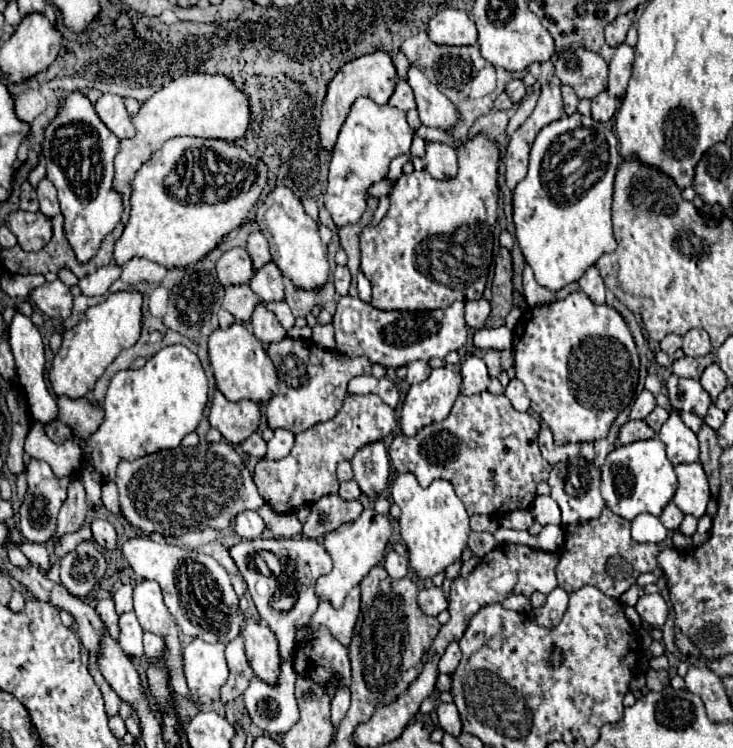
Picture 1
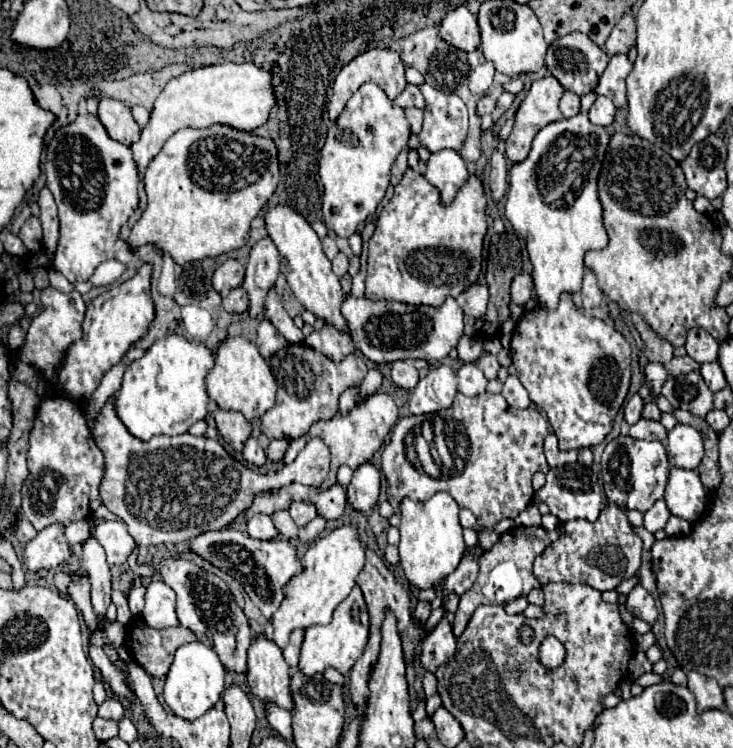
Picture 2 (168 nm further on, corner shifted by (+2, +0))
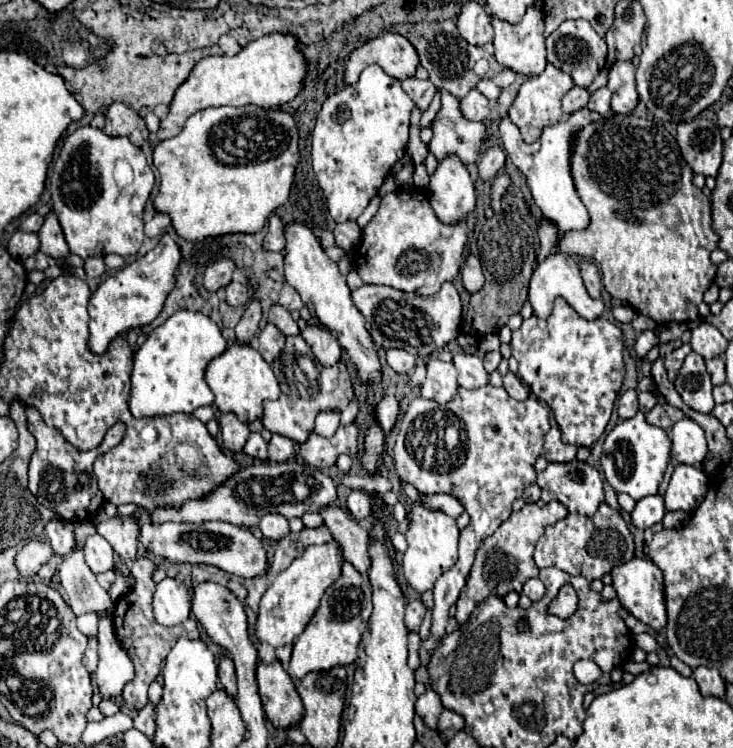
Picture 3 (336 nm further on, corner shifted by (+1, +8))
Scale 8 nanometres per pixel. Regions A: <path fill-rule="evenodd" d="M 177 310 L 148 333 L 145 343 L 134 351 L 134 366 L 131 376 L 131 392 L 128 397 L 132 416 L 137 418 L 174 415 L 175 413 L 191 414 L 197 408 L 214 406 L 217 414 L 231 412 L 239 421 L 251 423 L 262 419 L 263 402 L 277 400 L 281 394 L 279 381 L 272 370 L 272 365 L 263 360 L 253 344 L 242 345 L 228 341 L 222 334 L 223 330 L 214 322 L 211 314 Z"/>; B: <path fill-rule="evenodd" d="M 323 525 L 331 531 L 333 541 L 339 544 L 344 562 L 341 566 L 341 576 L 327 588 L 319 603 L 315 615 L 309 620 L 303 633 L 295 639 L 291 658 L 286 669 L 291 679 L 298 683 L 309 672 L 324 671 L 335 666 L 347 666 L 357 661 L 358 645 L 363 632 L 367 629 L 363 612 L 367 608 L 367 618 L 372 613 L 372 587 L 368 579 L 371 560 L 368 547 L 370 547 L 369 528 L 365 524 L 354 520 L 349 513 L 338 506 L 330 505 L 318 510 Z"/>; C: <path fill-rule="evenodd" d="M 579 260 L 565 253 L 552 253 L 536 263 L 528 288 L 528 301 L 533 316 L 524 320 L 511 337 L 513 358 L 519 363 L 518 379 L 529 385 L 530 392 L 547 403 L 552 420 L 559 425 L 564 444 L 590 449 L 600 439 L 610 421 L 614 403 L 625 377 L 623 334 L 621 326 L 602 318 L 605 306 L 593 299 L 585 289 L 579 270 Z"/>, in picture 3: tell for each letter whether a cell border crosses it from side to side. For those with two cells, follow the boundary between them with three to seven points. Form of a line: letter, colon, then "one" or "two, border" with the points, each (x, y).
A: two, border (229, 341), (224, 350), (206, 366), (204, 371), (204, 380), (213, 394), (213, 405)
B: two, border (344, 561), (348, 561), (367, 577)
C: two, border (533, 315), (545, 318), (551, 311), (554, 300), (559, 296), (586, 319), (600, 317)

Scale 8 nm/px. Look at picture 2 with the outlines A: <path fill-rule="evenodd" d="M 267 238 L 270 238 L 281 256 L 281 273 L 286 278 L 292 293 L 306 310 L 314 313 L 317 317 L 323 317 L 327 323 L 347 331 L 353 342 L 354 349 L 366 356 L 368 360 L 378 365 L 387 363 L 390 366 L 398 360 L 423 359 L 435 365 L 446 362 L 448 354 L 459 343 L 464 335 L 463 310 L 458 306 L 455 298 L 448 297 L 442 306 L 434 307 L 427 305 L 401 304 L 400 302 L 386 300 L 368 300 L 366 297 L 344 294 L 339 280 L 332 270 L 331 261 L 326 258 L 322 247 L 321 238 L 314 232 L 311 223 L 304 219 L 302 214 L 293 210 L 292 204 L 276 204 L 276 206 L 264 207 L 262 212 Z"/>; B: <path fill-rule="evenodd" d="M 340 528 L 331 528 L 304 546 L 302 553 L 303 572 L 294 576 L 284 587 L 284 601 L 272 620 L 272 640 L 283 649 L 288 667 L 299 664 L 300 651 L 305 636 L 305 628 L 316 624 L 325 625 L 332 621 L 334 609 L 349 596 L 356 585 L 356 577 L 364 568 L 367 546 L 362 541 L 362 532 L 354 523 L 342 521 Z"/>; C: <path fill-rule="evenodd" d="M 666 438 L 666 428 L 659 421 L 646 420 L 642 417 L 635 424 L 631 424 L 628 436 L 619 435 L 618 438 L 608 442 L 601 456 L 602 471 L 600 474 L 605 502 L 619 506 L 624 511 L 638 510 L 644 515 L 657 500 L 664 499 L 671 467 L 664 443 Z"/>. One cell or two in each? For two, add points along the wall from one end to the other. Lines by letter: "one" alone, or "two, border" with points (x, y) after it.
A: two, border (347, 295), (340, 304), (340, 314), (344, 320), (346, 330)
B: two, border (304, 629), (302, 627), (295, 628), (289, 634), (287, 643), (283, 648)
C: two, border (628, 436), (651, 440), (658, 439), (663, 442)

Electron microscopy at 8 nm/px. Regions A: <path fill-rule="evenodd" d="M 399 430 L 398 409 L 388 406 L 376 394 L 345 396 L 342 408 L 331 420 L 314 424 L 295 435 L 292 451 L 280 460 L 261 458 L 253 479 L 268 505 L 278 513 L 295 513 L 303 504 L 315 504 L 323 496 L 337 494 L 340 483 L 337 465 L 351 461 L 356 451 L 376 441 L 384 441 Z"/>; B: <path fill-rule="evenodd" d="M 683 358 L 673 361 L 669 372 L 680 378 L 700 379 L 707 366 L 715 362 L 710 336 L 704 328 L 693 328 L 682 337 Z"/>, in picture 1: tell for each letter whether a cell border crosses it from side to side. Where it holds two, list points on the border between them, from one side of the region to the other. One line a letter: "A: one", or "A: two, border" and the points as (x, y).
A: one
B: two, border (713, 353), (694, 358), (690, 355), (685, 355)

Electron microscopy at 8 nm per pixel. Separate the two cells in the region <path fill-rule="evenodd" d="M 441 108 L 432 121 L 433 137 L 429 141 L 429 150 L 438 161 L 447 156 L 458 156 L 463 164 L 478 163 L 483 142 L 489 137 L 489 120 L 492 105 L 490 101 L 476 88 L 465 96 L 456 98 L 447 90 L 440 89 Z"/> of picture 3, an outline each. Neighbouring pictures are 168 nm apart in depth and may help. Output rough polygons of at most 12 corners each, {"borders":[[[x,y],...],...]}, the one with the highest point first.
{"borders":[[[476,88],[458,98],[463,117],[487,121],[492,105]],[[440,89],[428,145],[438,161],[478,163],[489,122],[465,119],[458,98]]]}

